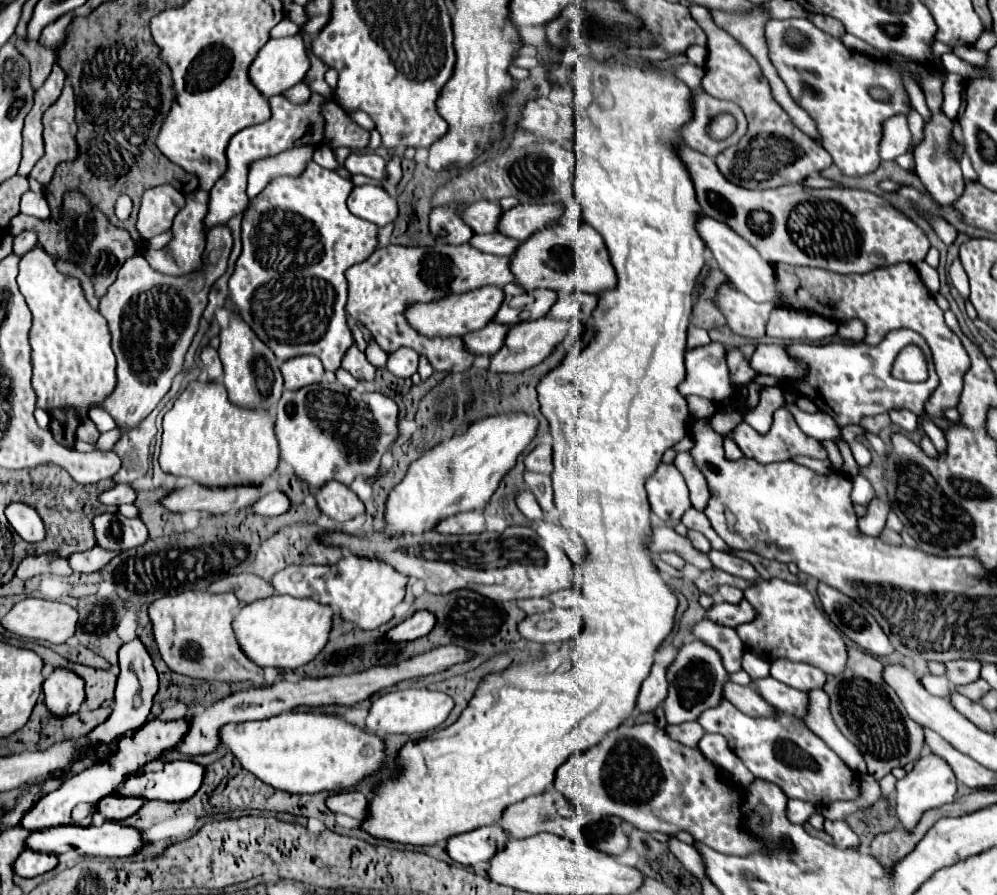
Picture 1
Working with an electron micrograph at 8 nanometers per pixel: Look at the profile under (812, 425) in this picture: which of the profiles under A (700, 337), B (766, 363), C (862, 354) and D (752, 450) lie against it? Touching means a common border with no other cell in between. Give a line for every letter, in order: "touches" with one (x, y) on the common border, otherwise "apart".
A: apart
B: apart
C: touches (832, 418)
D: touches (799, 426)

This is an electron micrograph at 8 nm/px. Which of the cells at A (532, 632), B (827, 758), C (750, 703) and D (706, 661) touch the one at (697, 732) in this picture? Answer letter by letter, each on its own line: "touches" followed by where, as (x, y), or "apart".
A: apart
B: touches (701, 726)
C: apart
D: touches (683, 722)

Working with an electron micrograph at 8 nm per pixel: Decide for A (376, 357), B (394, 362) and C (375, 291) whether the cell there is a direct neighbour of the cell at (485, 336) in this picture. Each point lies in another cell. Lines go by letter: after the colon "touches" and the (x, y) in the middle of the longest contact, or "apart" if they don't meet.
A: apart
B: apart
C: touches (464, 348)

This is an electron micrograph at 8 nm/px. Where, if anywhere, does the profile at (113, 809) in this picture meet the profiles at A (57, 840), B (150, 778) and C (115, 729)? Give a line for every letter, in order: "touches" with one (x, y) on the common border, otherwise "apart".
A: touches (113, 820)
B: touches (128, 796)
C: apart

